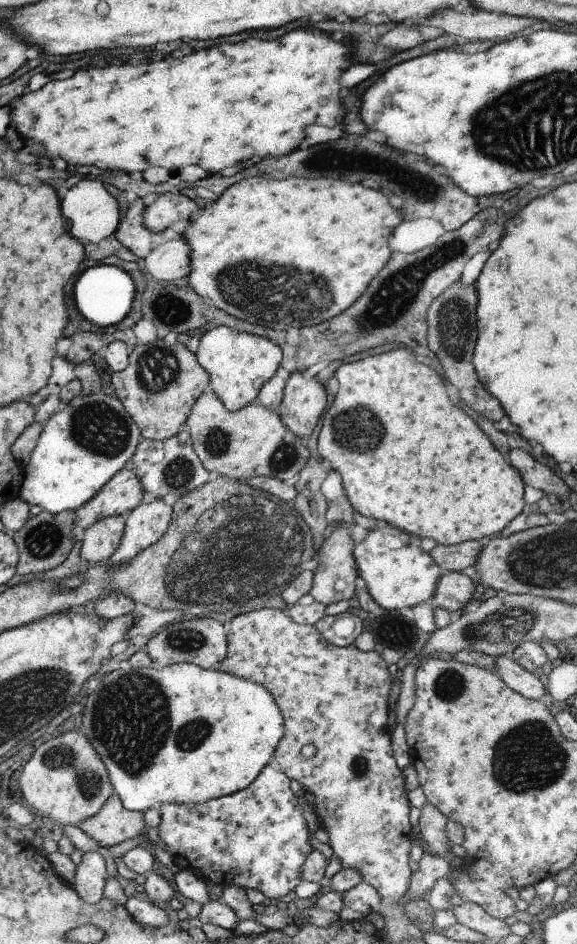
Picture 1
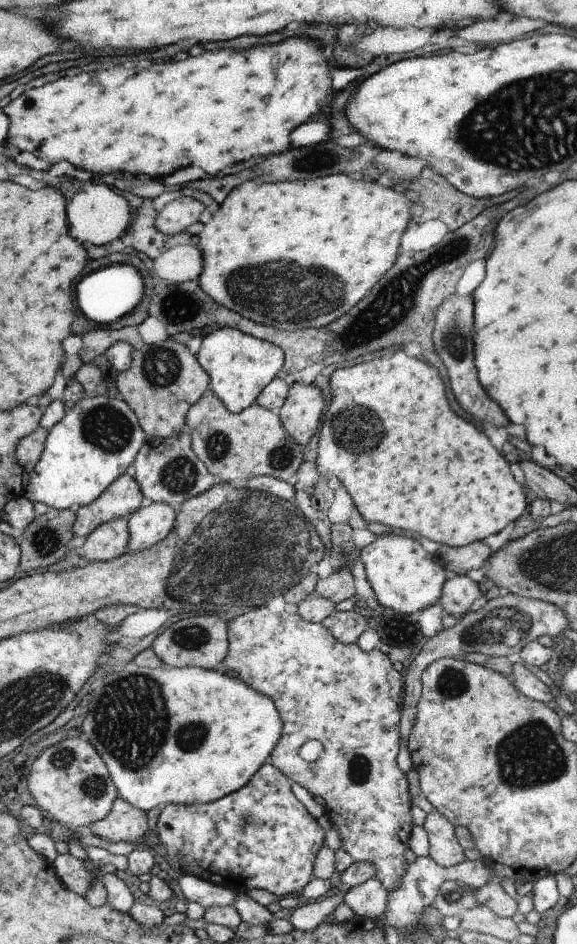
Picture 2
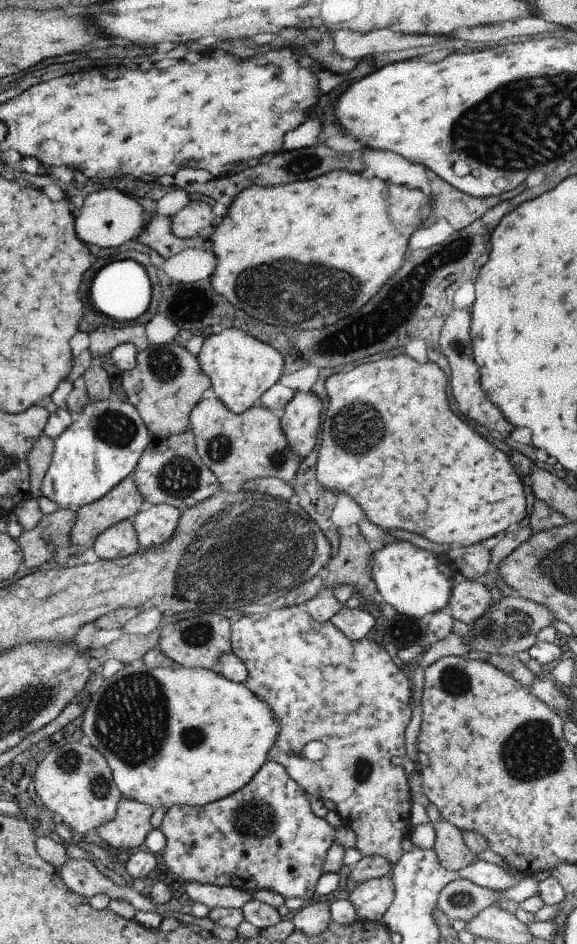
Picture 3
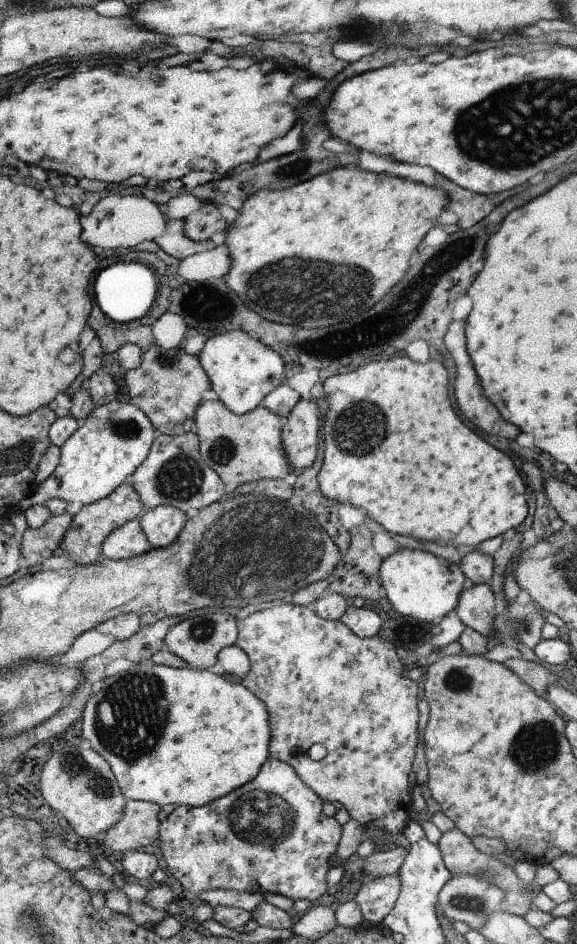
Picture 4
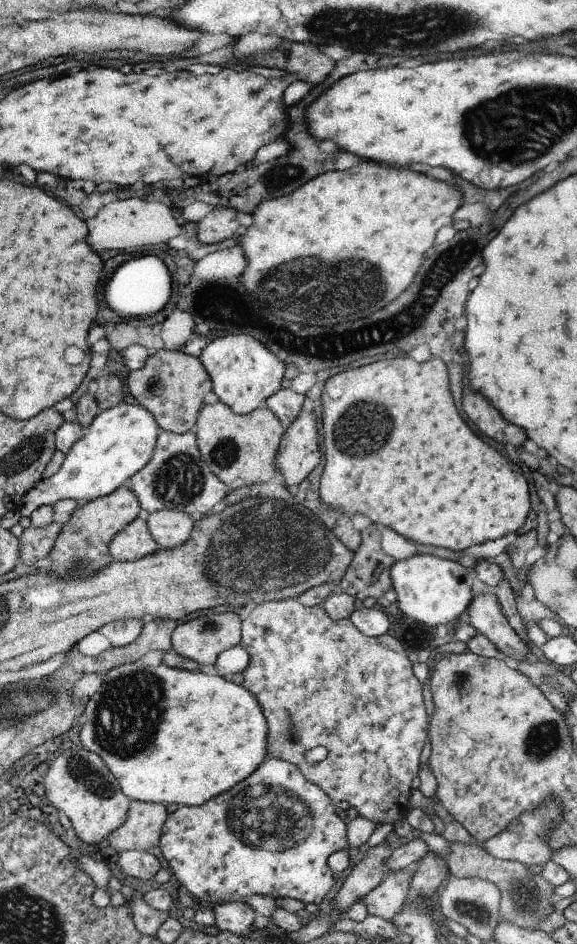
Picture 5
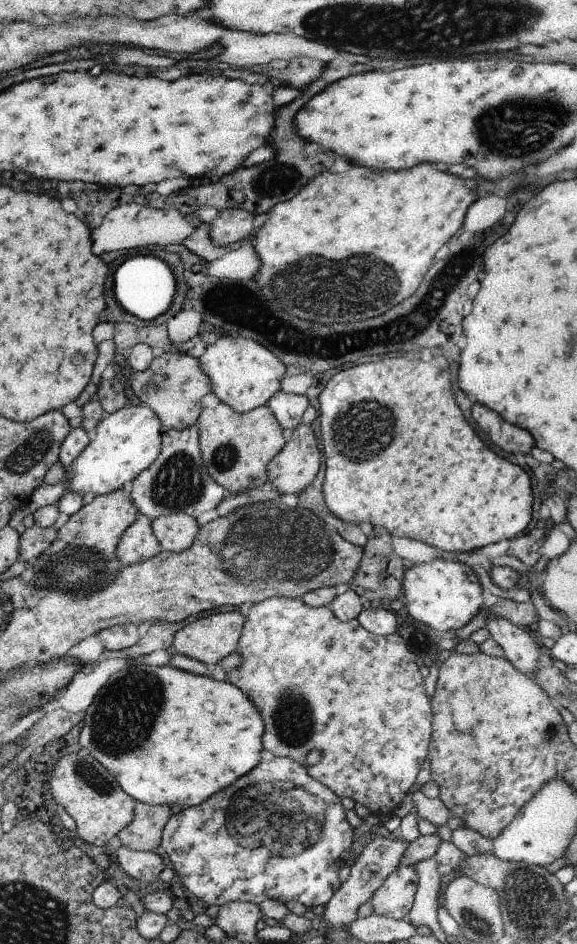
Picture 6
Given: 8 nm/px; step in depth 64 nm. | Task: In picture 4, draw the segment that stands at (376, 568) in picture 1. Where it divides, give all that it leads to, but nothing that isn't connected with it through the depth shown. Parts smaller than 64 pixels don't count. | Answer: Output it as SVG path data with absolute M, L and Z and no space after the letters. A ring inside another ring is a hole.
M397 548L393 554L381 556L377 566L377 582L381 596L387 602L387 608L393 608L399 614L415 618L419 622L437 622L443 614L453 612L455 600L461 590L463 574L453 560L437 558L423 550Z

